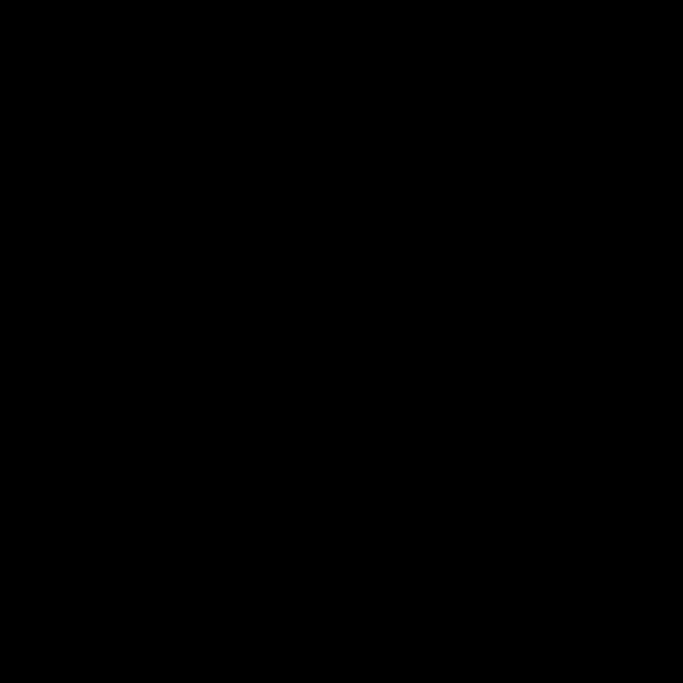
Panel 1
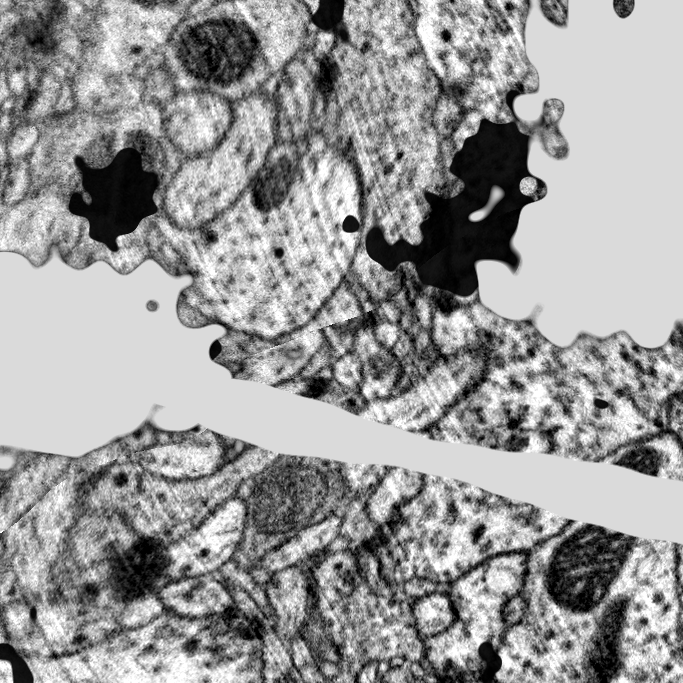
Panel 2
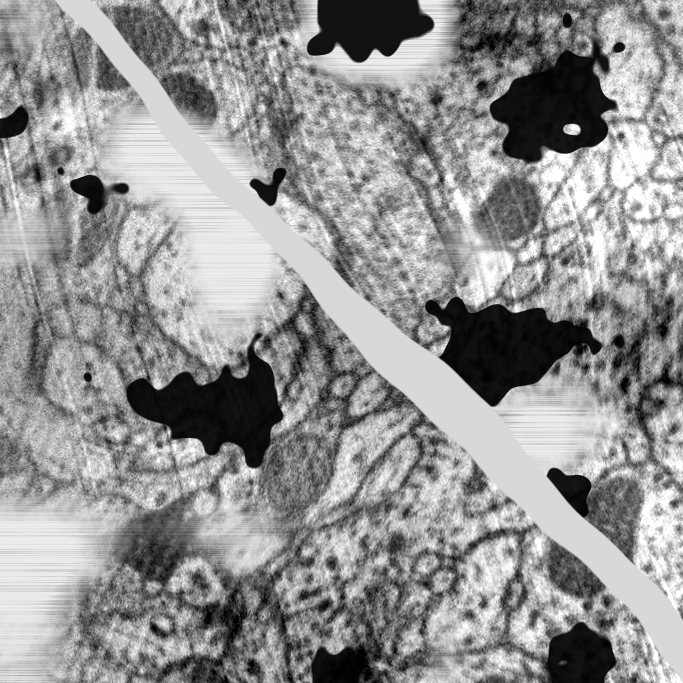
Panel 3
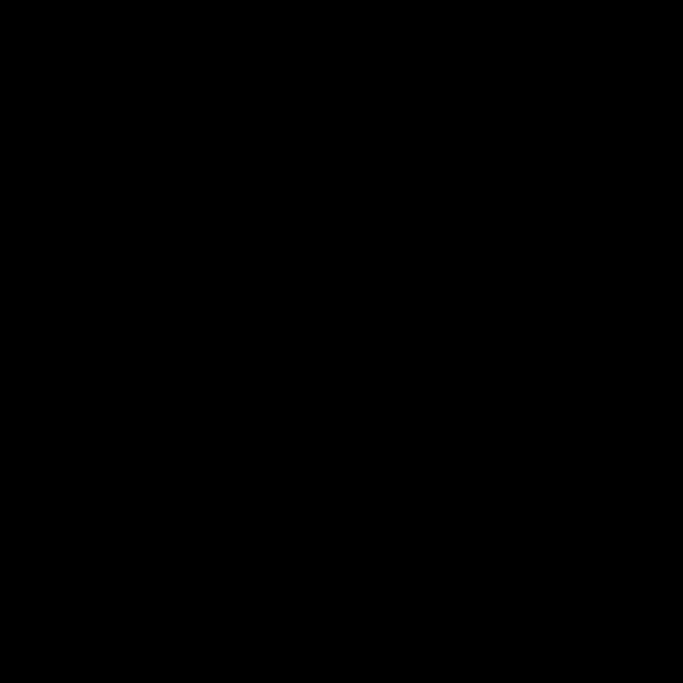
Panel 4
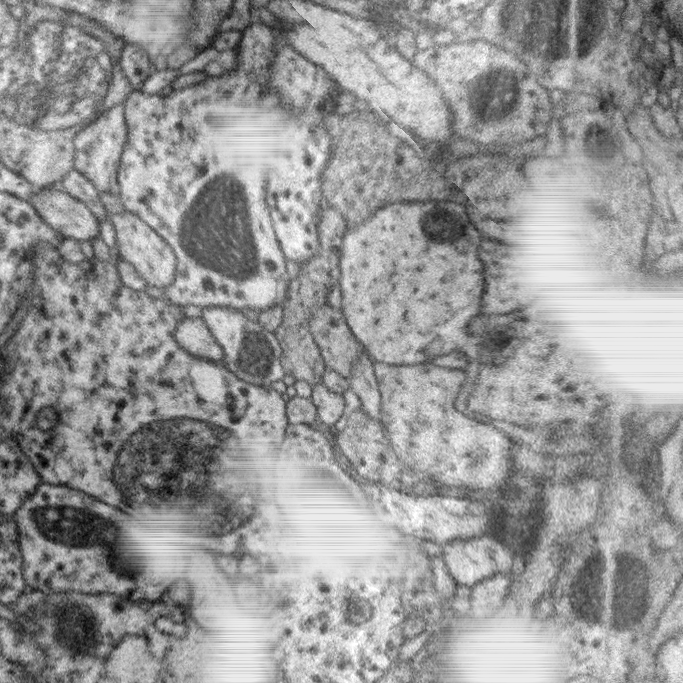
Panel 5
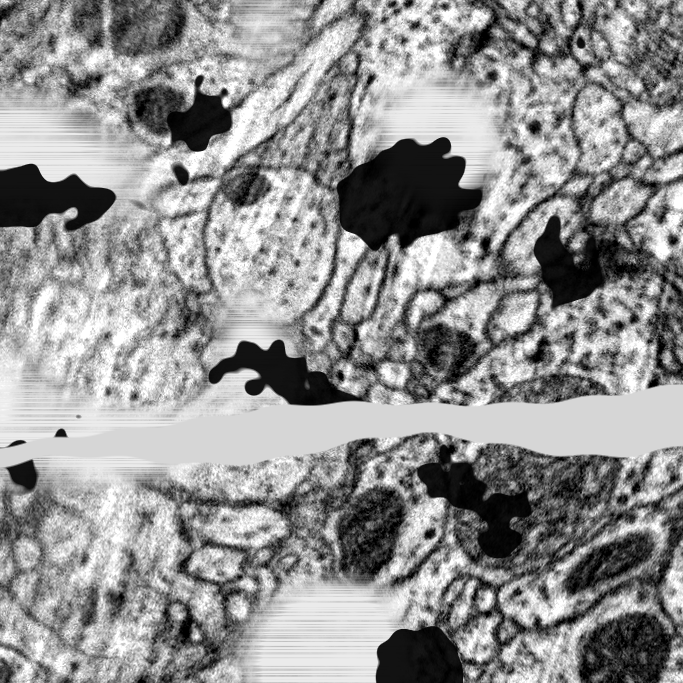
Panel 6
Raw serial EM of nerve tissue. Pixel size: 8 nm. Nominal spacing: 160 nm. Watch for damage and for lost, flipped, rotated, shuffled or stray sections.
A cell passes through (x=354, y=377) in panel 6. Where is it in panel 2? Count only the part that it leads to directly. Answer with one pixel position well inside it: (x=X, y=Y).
(x=381, y=369)

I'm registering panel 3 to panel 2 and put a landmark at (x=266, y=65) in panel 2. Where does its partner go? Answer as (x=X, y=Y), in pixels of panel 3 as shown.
(x=218, y=124)

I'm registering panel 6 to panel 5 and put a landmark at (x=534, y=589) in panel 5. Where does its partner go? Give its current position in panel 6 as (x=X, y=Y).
(x=182, y=590)

